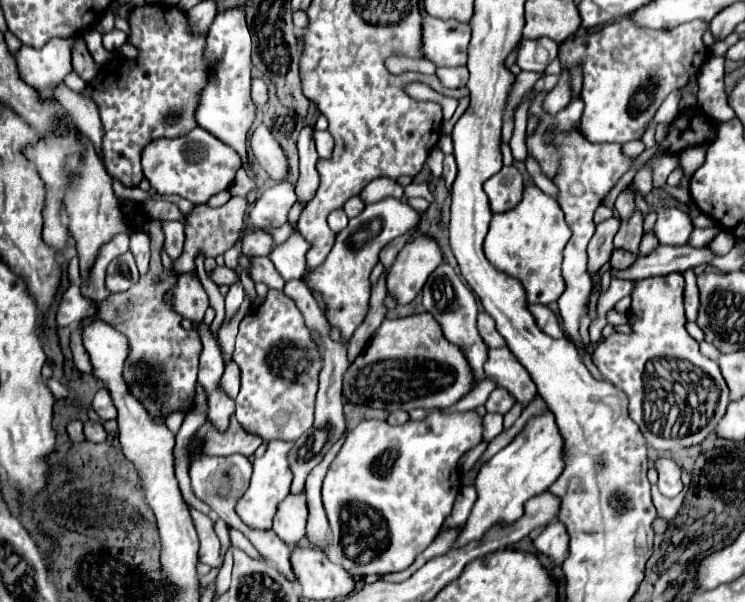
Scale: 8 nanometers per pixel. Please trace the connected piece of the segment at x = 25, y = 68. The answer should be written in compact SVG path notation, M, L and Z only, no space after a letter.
M70 37L70 39L50 39L50 43L46 43L46 47L42 49L34 49L28 45L22 45L20 51L16 53L16 63L20 69L20 77L32 85L34 89L40 91L40 95L44 97L52 97L52 91L58 83L62 83L62 79L72 71L72 47L78 39Z

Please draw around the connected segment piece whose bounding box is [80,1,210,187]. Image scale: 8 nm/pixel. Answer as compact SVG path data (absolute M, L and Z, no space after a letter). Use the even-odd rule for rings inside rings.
M164 1L158 3L144 3L130 9L128 17L130 35L128 43L132 43L138 49L138 55L134 59L128 57L112 57L108 63L104 63L96 77L90 79L80 93L82 97L90 97L98 105L104 137L102 137L102 153L104 153L104 165L110 177L118 179L124 187L138 187L144 179L140 155L146 143L158 139L158 137L182 137L190 133L196 123L196 109L198 109L198 95L208 83L210 77L210 63L204 55L206 49L206 35L194 35L190 31L190 23L186 19L186 11L182 11L178 5L168 5ZM180 111L180 123L166 125L164 119L168 113Z

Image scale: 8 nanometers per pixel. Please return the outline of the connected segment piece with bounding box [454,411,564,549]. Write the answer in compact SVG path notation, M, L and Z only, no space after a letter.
M552 411L528 419L526 427L500 453L496 453L488 463L480 467L480 473L474 483L478 491L478 501L474 503L470 519L462 527L460 537L454 543L454 549L464 547L470 541L482 539L484 533L496 523L508 525L518 521L524 515L524 503L530 497L544 493L548 485L552 485L558 479L562 467L564 467L564 439L558 431Z

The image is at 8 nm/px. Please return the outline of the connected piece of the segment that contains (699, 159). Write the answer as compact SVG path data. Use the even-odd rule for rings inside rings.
M692 147L692 149L686 149L678 155L680 159L680 167L684 171L684 175L692 175L702 163L704 163L704 157L706 157L706 149L702 147Z

